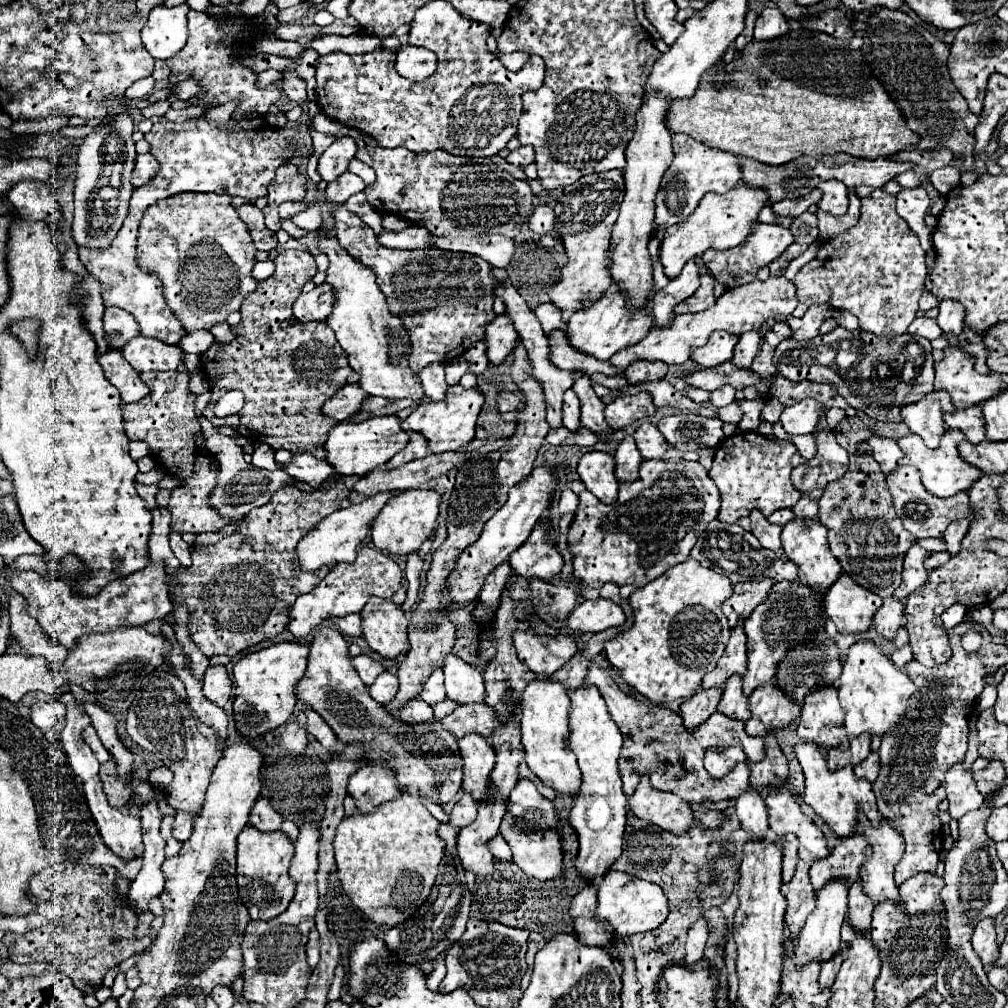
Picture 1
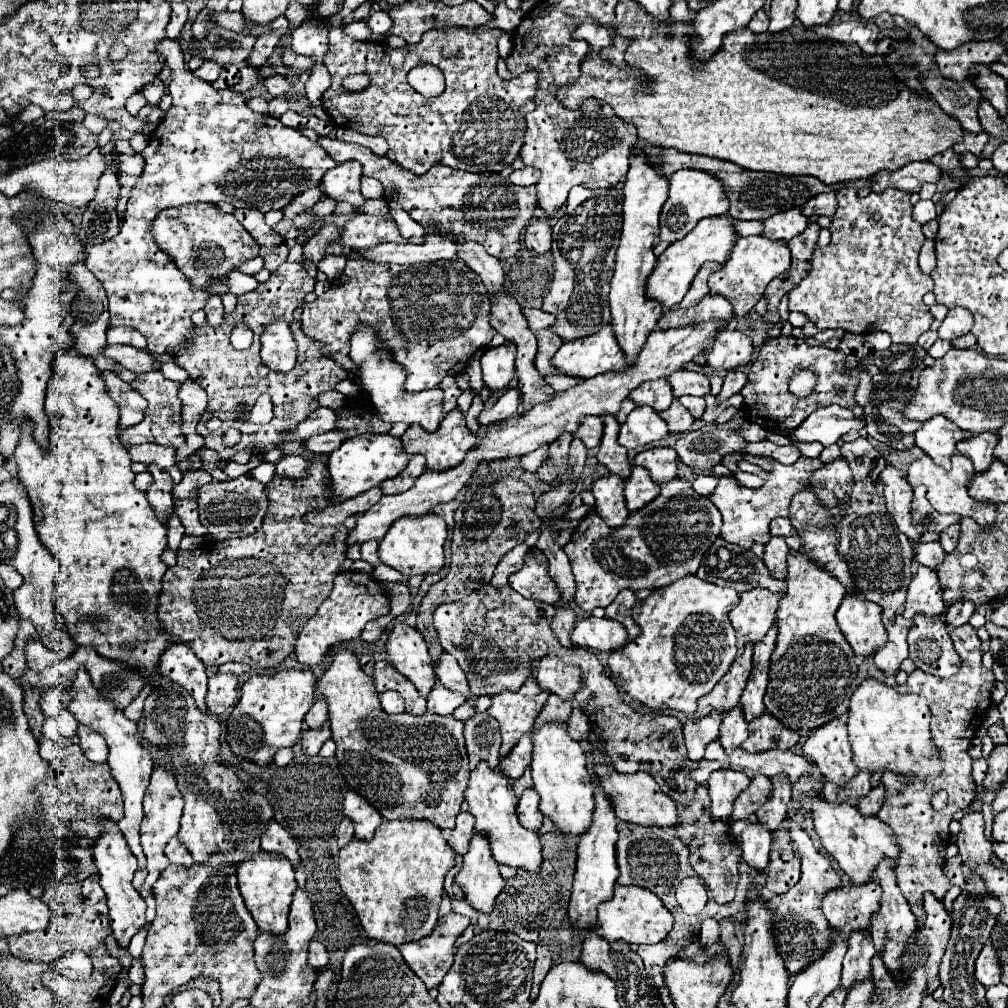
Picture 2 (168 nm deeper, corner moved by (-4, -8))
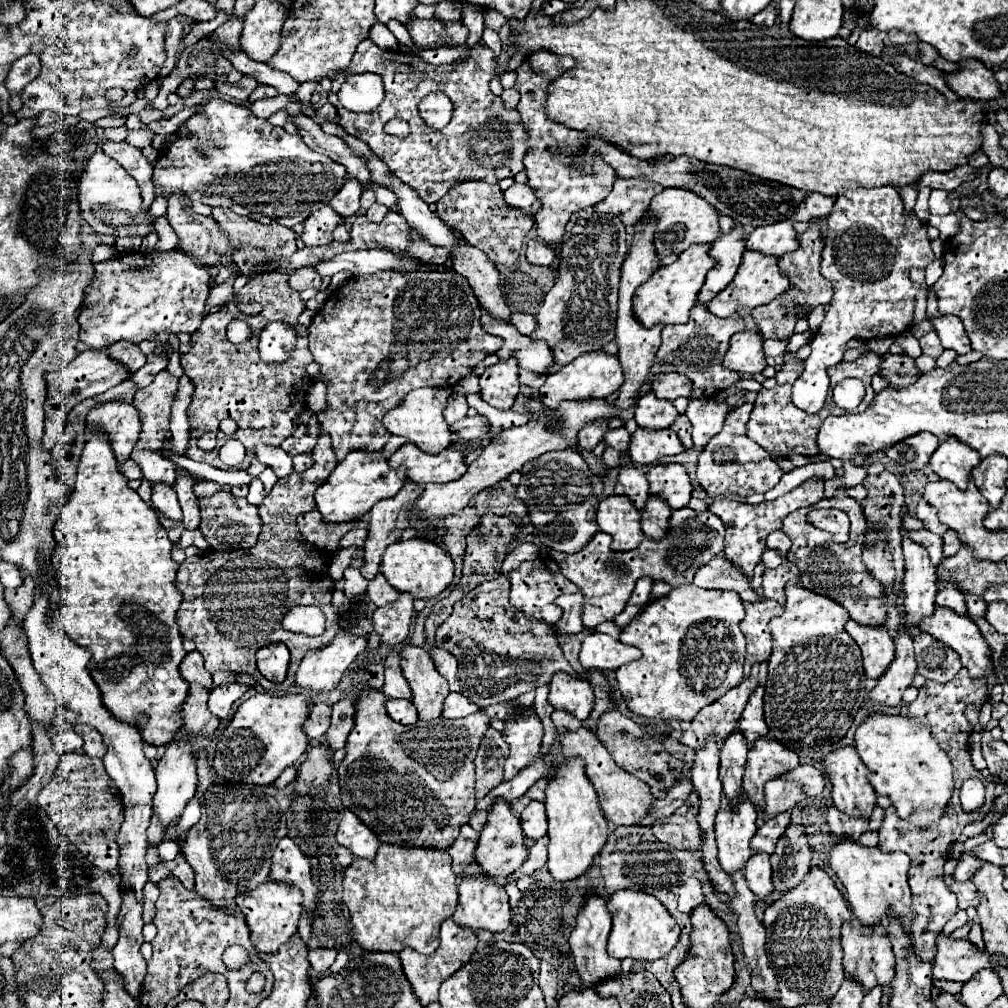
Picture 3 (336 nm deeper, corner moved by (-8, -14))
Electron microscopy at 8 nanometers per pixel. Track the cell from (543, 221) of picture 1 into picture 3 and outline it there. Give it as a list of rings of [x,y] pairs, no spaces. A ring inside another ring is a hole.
[[[528,240],[526,258],[538,266],[550,266],[556,258],[556,252],[542,240]]]

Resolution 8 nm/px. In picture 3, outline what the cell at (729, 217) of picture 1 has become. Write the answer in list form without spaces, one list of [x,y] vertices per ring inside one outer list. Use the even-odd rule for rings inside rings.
[[[692,244],[686,252],[678,256],[676,262],[660,266],[648,282],[644,282],[634,294],[634,314],[644,326],[662,324],[684,324],[688,320],[690,308],[696,304],[696,294],[704,284],[704,276],[714,268],[714,258],[710,258],[712,244]]]

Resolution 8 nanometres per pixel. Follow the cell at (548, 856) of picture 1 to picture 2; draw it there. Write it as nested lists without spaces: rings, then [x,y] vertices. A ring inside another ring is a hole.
[[[480,762],[476,770],[470,772],[470,782],[466,788],[466,802],[470,804],[470,814],[476,818],[476,832],[482,832],[488,842],[492,856],[498,864],[524,868],[528,872],[536,872],[542,864],[540,836],[536,832],[526,830],[516,816],[518,798],[512,792],[510,780],[500,772],[488,768],[486,762]]]

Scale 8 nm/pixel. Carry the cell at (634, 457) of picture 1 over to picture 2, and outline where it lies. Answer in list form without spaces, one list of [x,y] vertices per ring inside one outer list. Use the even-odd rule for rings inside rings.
[[[634,466],[632,476],[630,480],[626,480],[626,488],[624,488],[628,510],[638,512],[642,506],[646,506],[646,502],[652,502],[658,496],[658,490],[660,486],[652,482],[646,470],[642,470],[642,466]]]

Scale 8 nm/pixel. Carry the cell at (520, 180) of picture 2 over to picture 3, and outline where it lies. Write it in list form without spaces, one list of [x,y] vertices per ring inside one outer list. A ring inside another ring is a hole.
[[[514,184],[504,192],[504,198],[510,206],[514,208],[522,208],[528,214],[536,214],[540,208],[540,198],[536,196],[536,192],[528,186],[528,184]]]

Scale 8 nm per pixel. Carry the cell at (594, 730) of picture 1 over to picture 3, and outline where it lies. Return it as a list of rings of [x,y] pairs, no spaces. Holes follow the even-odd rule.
[[[592,888],[586,890],[586,900],[584,906],[580,908],[578,916],[576,916],[576,926],[570,934],[570,950],[576,962],[576,970],[580,974],[582,986],[594,986],[596,982],[610,978],[612,974],[620,974],[620,960],[608,956],[606,952],[606,944],[608,944],[608,934],[610,934],[610,926],[612,926],[612,914],[608,908],[608,900],[602,898],[600,894],[596,894]]]

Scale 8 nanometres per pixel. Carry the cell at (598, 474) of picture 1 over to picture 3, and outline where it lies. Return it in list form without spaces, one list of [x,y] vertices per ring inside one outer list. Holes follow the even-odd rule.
[[[612,494],[598,504],[596,522],[602,532],[612,534],[614,550],[632,550],[644,538],[644,532],[640,528],[640,516],[642,514],[634,508],[628,496]]]

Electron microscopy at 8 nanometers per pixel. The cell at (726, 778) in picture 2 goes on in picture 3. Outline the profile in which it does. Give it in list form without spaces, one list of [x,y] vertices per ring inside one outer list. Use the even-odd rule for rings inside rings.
[[[744,794],[736,806],[722,806],[718,810],[714,834],[718,844],[718,860],[724,872],[732,874],[742,870],[750,858],[750,840],[756,832],[756,818],[756,806]]]

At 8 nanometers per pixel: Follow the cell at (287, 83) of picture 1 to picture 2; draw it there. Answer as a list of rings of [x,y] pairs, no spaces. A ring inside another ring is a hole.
[[[278,74],[268,76],[266,82],[264,82],[264,86],[266,86],[266,90],[268,90],[270,96],[280,96],[280,94],[290,92],[290,80],[284,78],[284,76],[278,76]]]

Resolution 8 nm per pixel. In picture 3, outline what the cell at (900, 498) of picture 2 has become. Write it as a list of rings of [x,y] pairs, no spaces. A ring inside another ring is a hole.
[[[902,528],[902,548],[906,560],[906,576],[902,584],[906,626],[916,626],[934,610],[934,598],[938,592],[936,568],[930,564],[926,546],[914,542],[906,528]]]

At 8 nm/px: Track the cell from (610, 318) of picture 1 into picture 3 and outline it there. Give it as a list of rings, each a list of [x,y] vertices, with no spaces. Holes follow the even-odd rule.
[[[602,350],[598,352],[586,352],[578,358],[574,358],[570,364],[562,366],[558,372],[548,374],[546,382],[540,388],[540,400],[546,408],[556,408],[562,400],[582,400],[582,398],[602,398],[610,396],[622,386],[622,368],[618,364],[618,358],[612,354],[606,354]]]

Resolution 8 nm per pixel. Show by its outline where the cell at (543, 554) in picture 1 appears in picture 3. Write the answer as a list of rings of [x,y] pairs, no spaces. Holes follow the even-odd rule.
[[[550,556],[536,558],[532,562],[522,562],[514,572],[508,574],[512,590],[510,590],[510,604],[522,610],[530,618],[546,620],[548,624],[556,624],[562,618],[562,608],[556,604],[556,598],[564,592],[578,592],[578,588],[566,580],[560,572],[558,562],[554,562]]]

